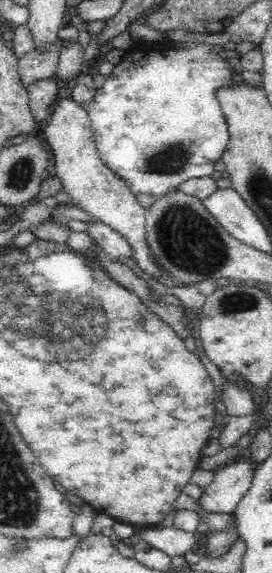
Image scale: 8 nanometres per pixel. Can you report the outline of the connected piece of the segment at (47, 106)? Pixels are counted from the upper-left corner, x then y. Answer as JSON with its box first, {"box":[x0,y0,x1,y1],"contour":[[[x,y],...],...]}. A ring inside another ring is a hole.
{"box":[28,78,58,125],"contour":[[[50,78],[36,79],[28,86],[29,107],[37,125],[43,125],[48,120],[54,104],[58,101],[56,96],[58,85]]]}

